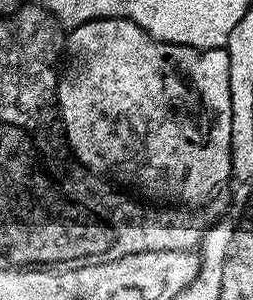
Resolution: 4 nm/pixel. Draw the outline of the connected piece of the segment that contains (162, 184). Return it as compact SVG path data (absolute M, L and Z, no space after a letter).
M103 17L74 25L67 33L67 57L69 66L64 66L57 83L57 112L61 128L72 156L86 169L97 175L118 177L120 184L134 185L138 194L146 193L157 203L176 203L178 206L197 205L208 202L218 192L221 184L230 180L233 171L233 104L229 90L230 54L225 49L196 49L190 45L166 45L145 33L133 21L125 17Z

